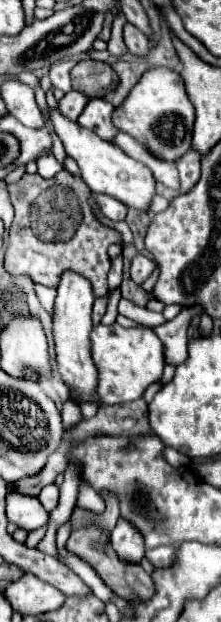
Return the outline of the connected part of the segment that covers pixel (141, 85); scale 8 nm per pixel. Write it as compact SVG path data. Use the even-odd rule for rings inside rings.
M155 67L143 73L139 83L129 91L127 99L113 109L113 125L129 133L155 157L163 161L179 161L189 149L193 139L195 109L185 93L185 85L179 73L167 67Z

